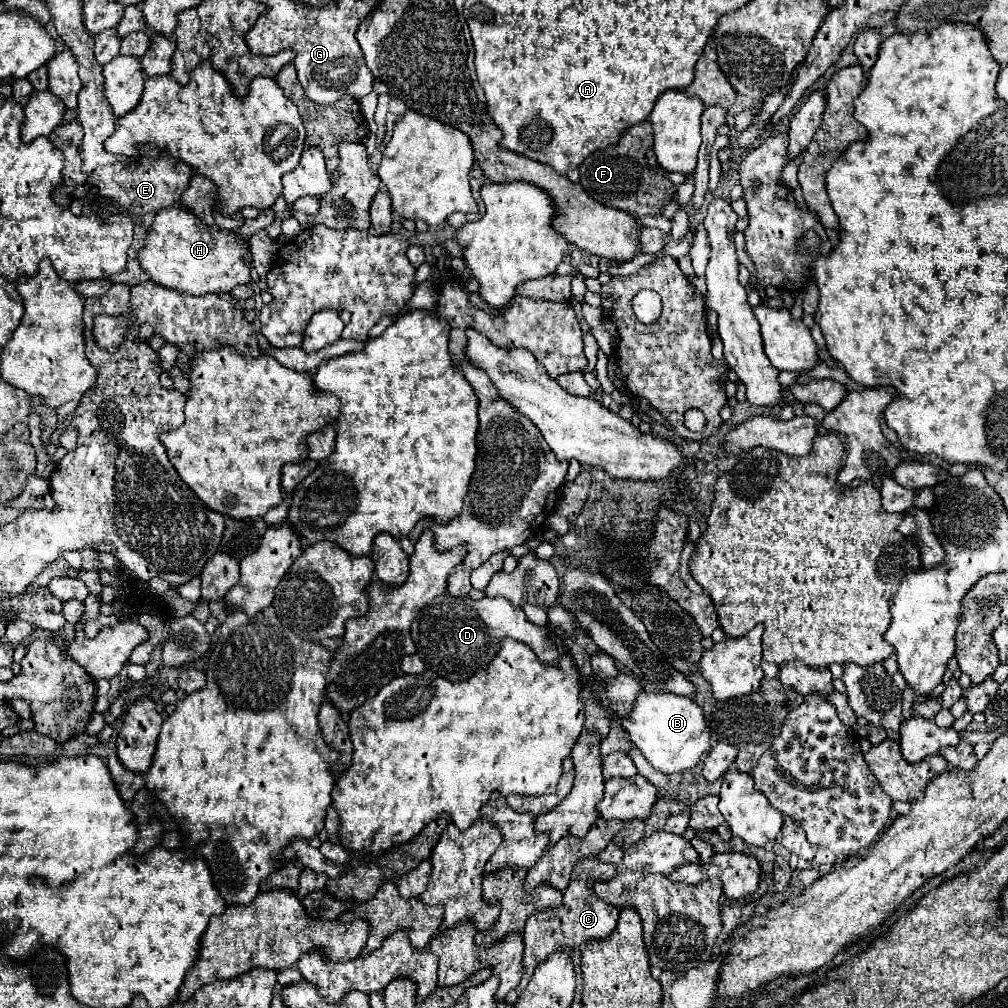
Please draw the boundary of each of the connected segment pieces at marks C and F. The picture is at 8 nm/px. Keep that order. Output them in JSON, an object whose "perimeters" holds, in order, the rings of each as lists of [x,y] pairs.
{"perimeters":[[[[584,858],[584,860],[576,862],[576,868],[572,870],[570,884],[566,888],[562,904],[554,910],[536,912],[534,916],[530,916],[530,920],[526,920],[526,928],[522,934],[522,938],[524,938],[522,980],[518,984],[518,988],[514,990],[516,996],[520,996],[524,992],[526,984],[530,982],[530,978],[534,974],[534,968],[540,962],[544,962],[550,954],[554,954],[558,950],[574,950],[582,942],[604,940],[606,936],[610,936],[610,932],[616,928],[616,922],[618,922],[618,908],[608,902],[602,902],[594,894],[594,884],[596,884],[596,880],[610,880],[612,876],[616,876],[616,868],[612,864],[600,862],[598,858]]],[[[640,122],[620,138],[616,146],[594,152],[580,164],[580,184],[582,188],[600,204],[616,210],[624,210],[630,214],[660,214],[660,210],[670,202],[676,186],[666,180],[666,172],[656,168],[656,172],[648,170],[646,150],[652,146],[652,124]]]]}

